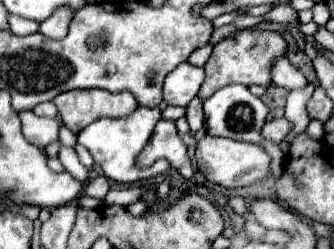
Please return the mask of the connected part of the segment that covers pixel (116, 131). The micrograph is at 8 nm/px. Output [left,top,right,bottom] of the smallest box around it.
[78,107,170,203]

